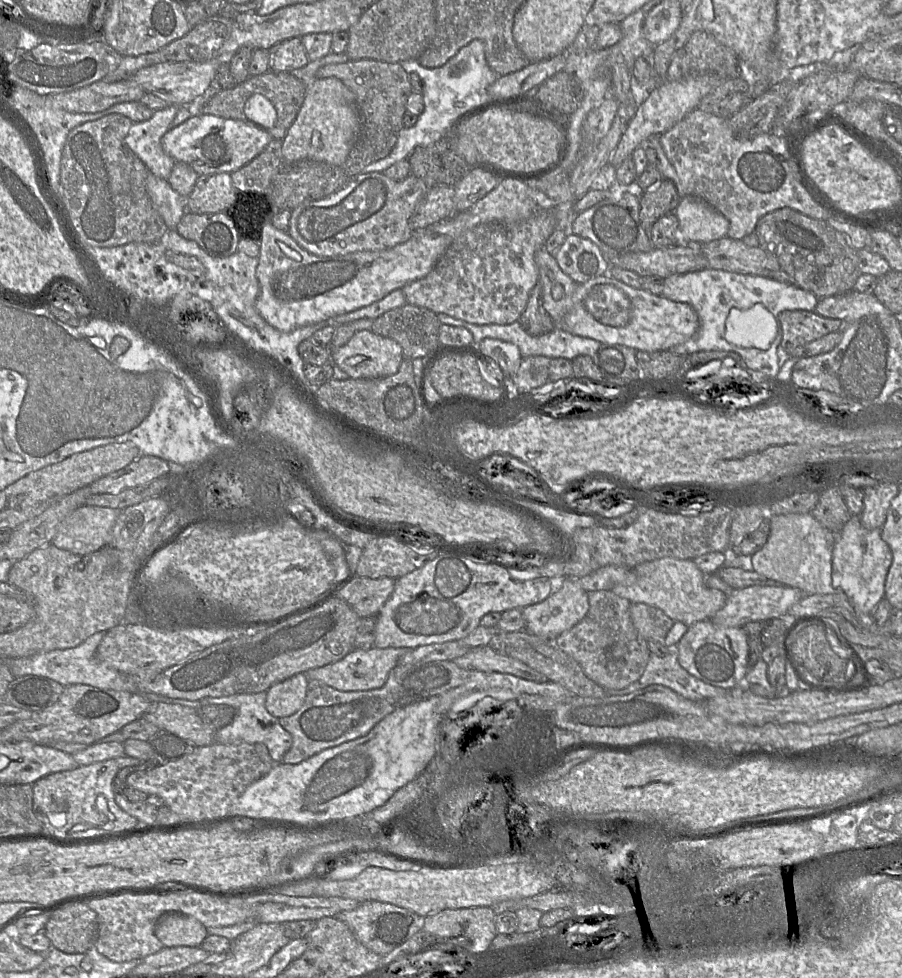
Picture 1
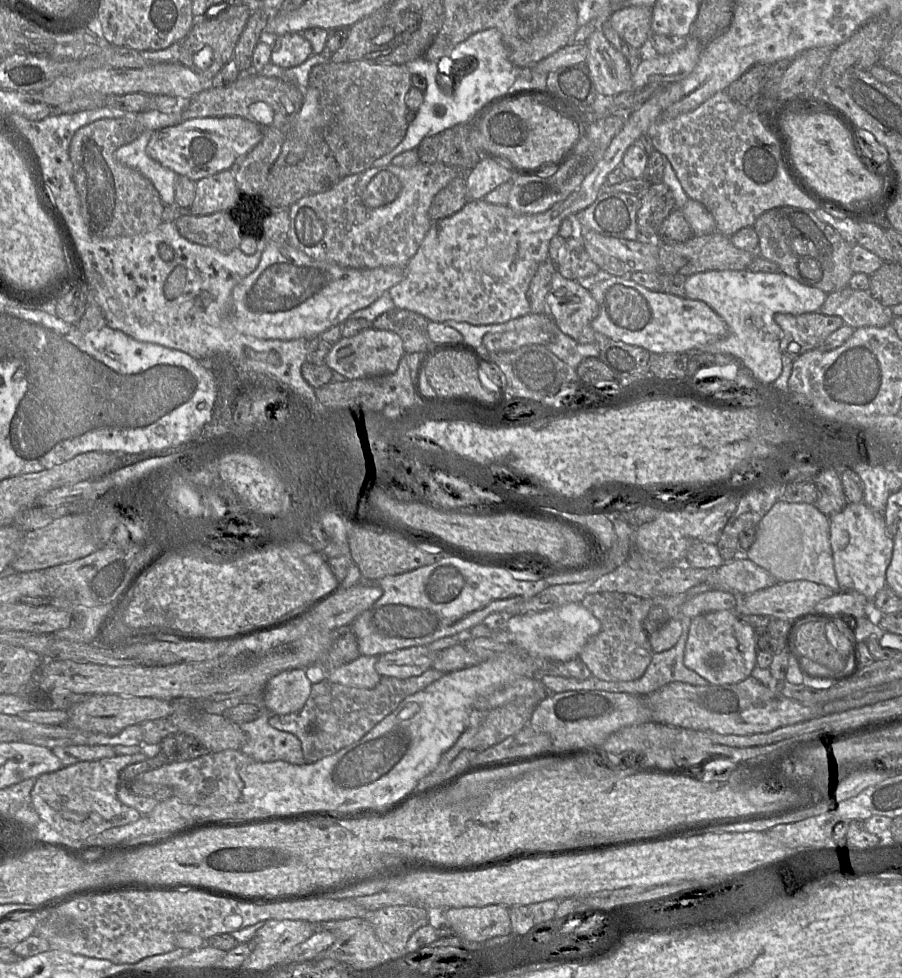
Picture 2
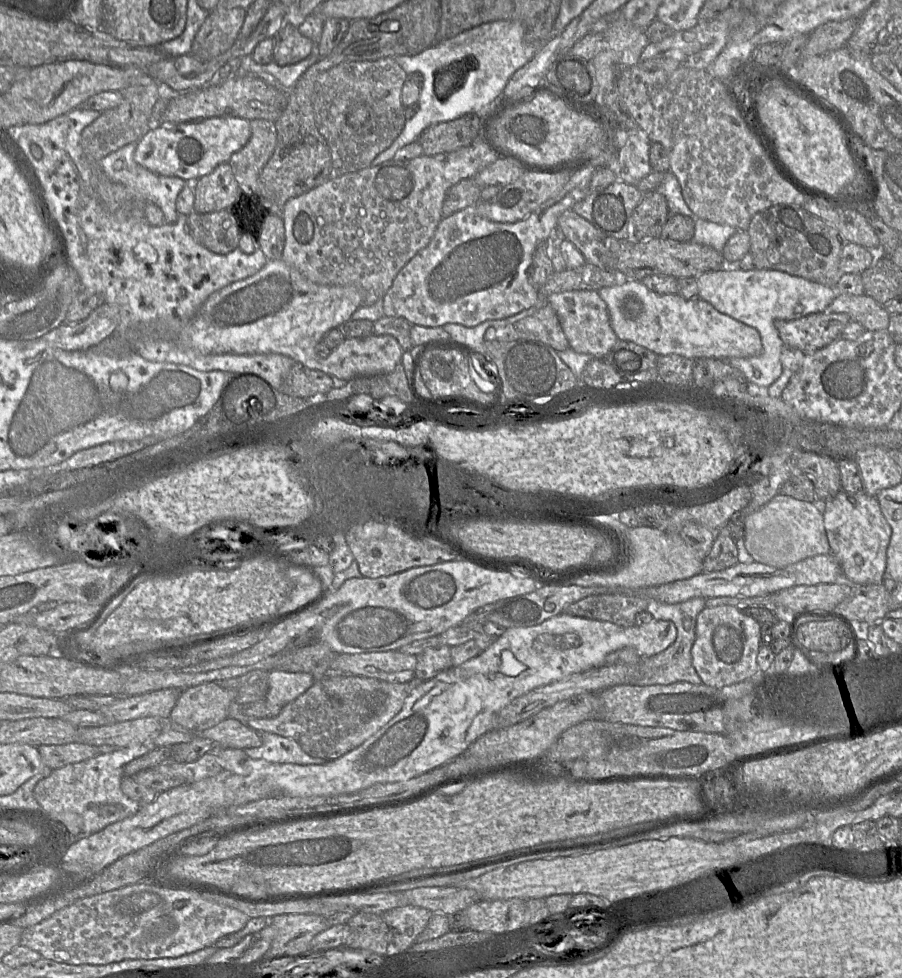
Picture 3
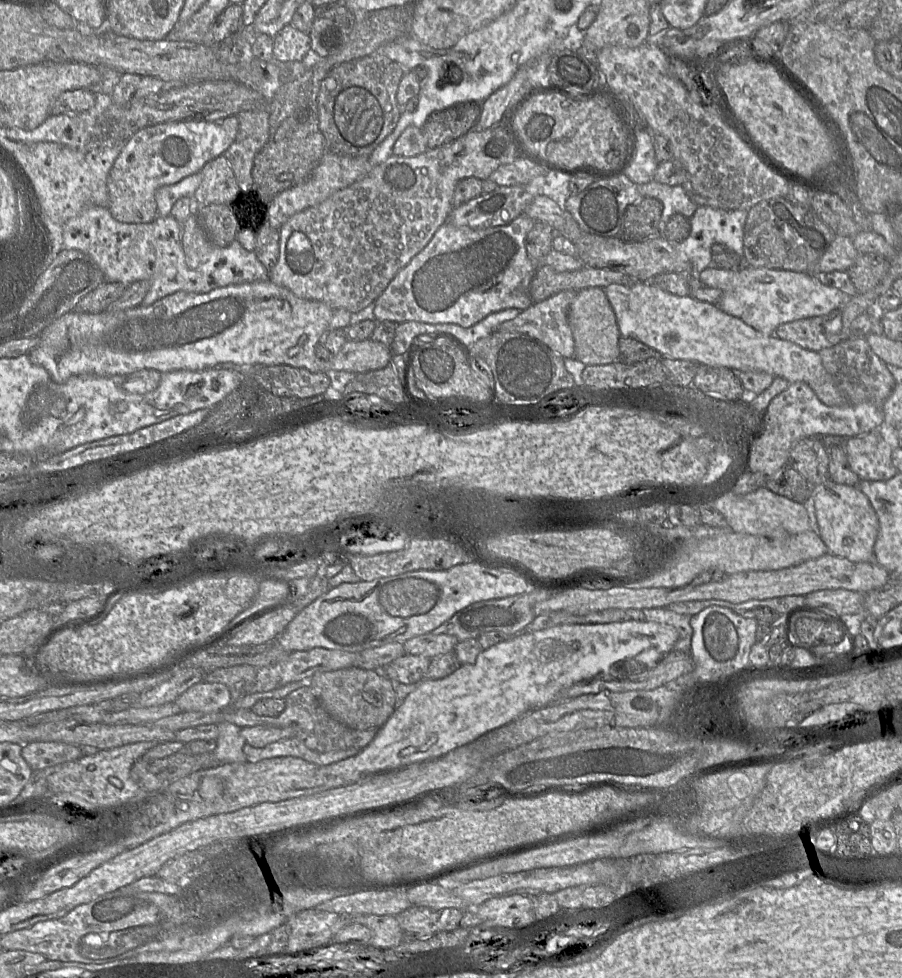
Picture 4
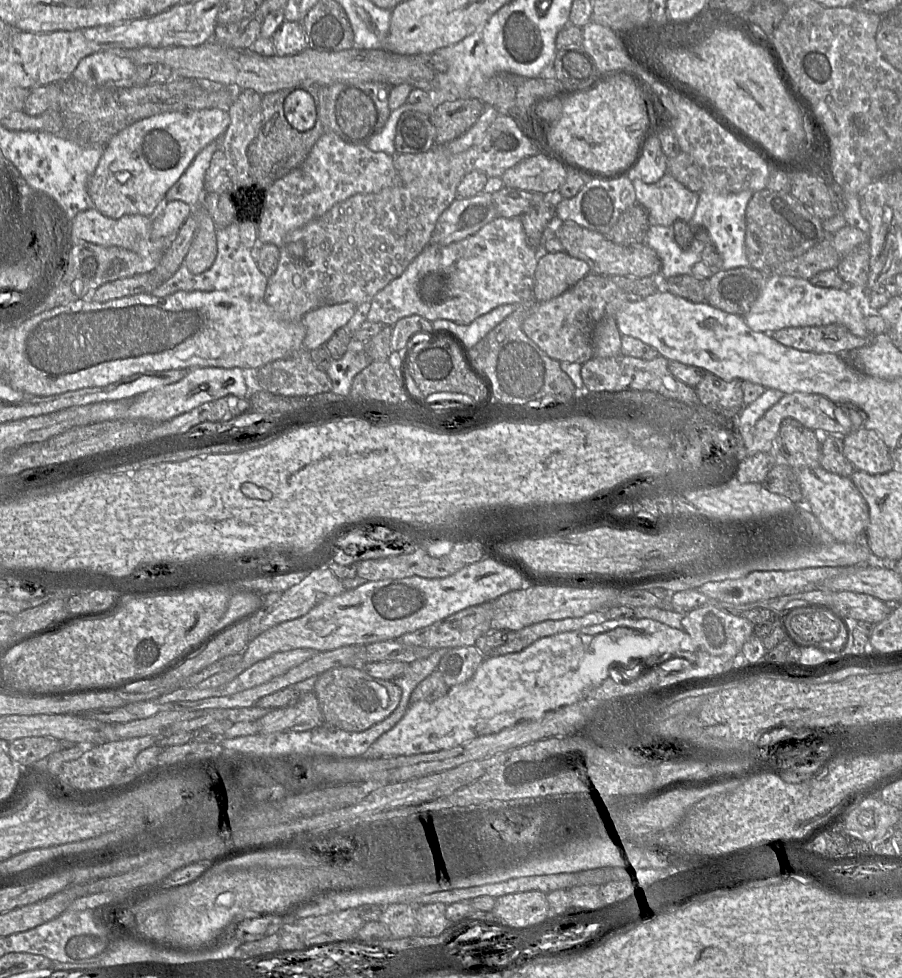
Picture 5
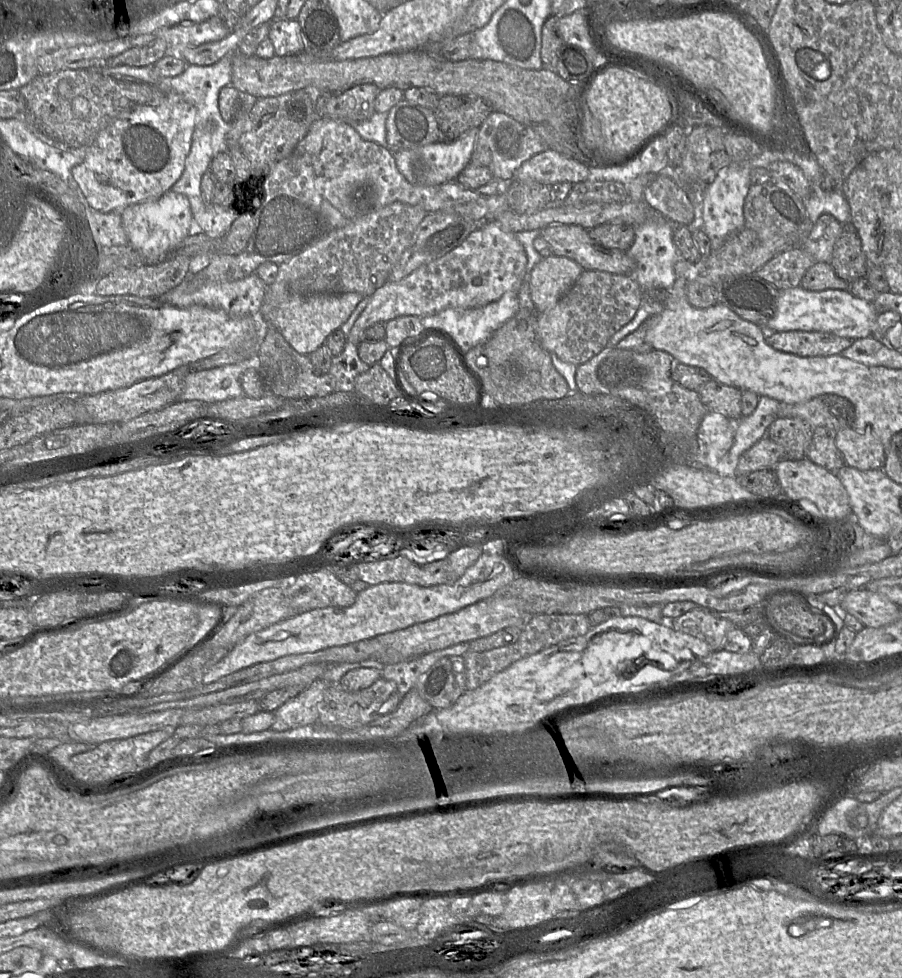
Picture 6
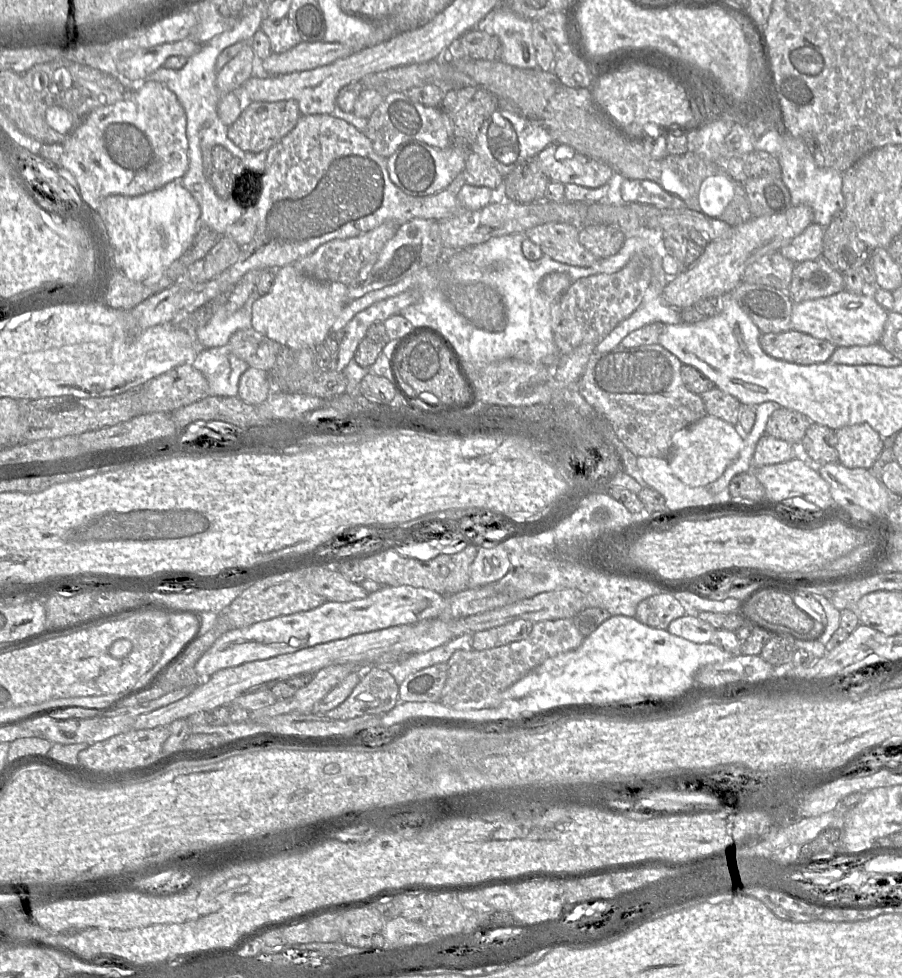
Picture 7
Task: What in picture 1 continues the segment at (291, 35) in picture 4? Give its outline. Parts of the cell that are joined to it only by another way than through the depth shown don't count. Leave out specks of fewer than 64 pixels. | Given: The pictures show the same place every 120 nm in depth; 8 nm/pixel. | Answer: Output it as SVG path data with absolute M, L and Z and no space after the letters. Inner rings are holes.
M301 37L284 40L269 50L269 70L289 72L306 66L309 62Z

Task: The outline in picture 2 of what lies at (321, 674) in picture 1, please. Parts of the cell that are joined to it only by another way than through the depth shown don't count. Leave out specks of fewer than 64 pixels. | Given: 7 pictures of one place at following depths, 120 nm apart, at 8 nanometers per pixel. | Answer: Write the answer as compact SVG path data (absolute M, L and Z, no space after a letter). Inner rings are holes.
M360 655L355 660L326 672L326 679L344 686L372 689L381 679L375 669L378 657Z

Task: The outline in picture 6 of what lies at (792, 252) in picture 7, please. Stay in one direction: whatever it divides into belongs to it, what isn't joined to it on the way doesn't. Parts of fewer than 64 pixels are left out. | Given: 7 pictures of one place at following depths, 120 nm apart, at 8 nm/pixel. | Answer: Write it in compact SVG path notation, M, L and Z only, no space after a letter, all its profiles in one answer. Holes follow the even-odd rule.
M823 214L813 224L807 239L799 246L816 262L830 263L834 245L844 225L829 214Z

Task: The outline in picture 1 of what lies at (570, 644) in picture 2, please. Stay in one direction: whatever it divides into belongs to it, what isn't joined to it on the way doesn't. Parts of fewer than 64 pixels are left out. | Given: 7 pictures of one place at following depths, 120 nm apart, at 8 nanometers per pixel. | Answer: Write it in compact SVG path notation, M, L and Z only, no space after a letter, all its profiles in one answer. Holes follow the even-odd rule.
M566 577L562 587L551 593L545 600L522 609L528 632L539 637L555 639L562 632L581 621L589 610L588 592L579 584L578 578Z

